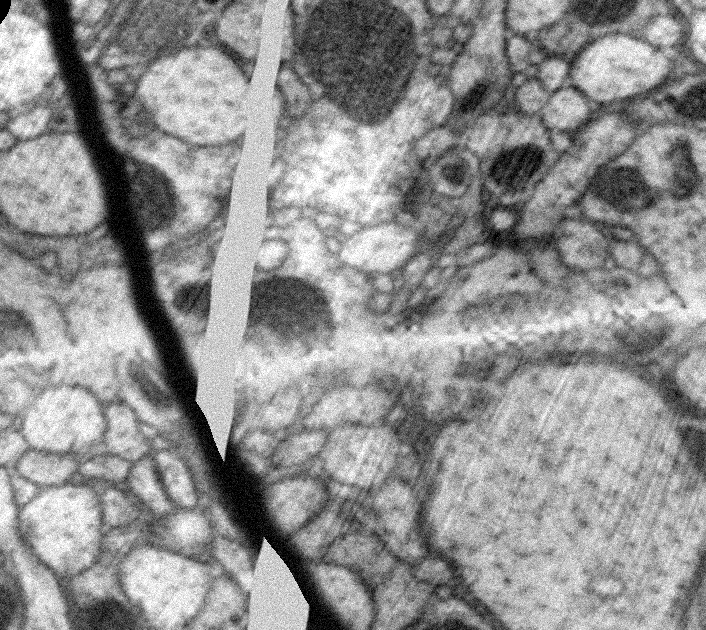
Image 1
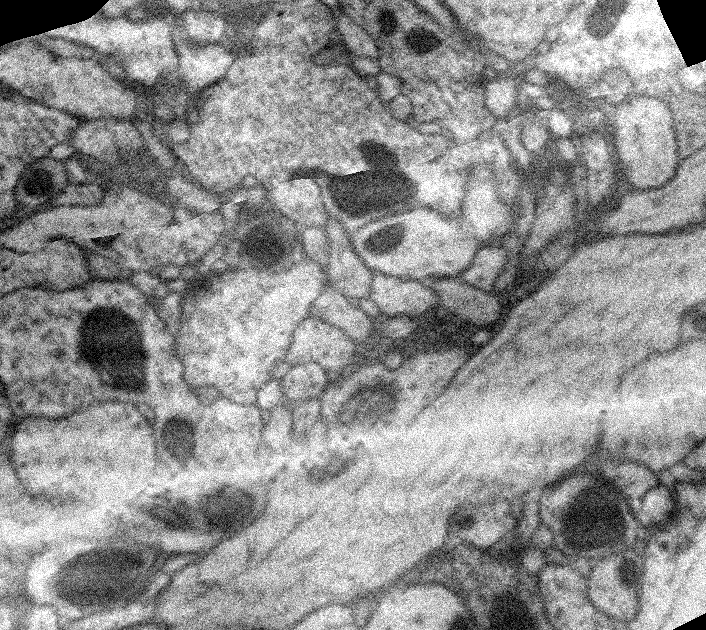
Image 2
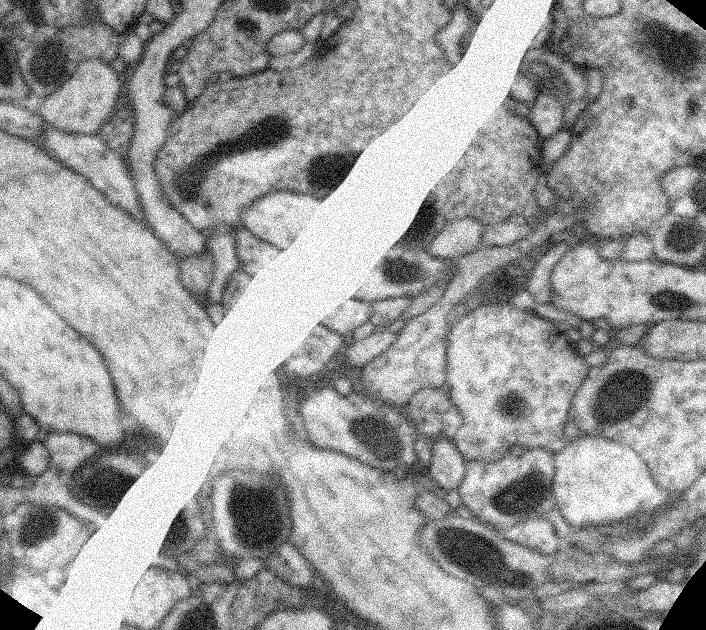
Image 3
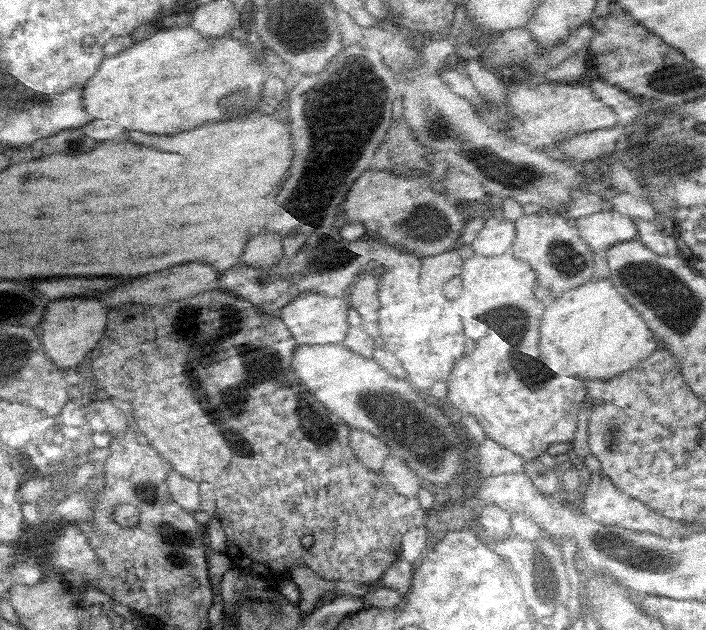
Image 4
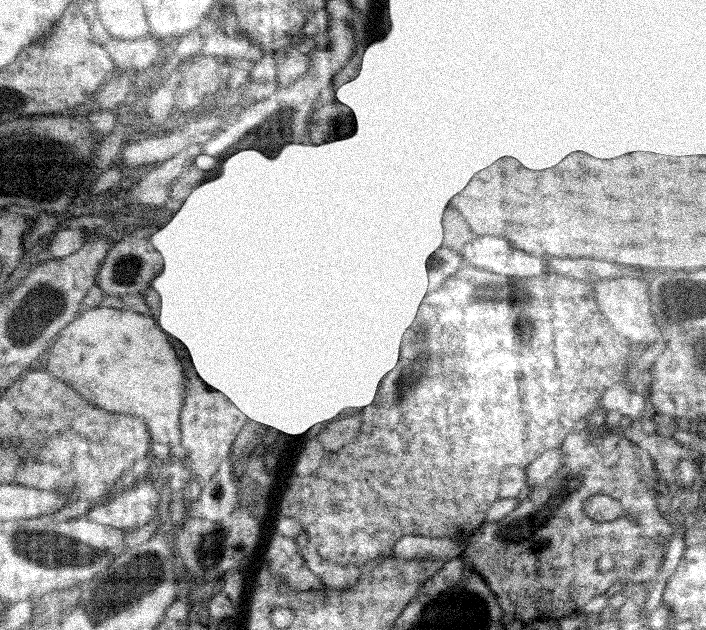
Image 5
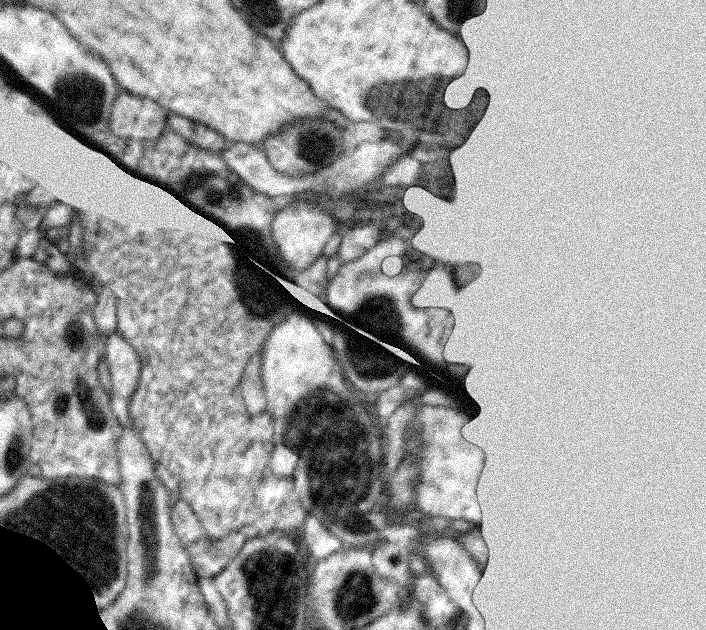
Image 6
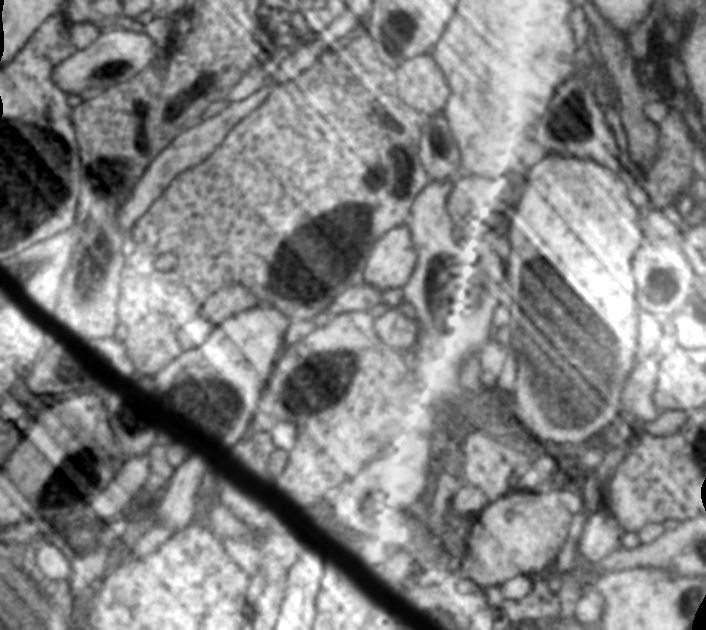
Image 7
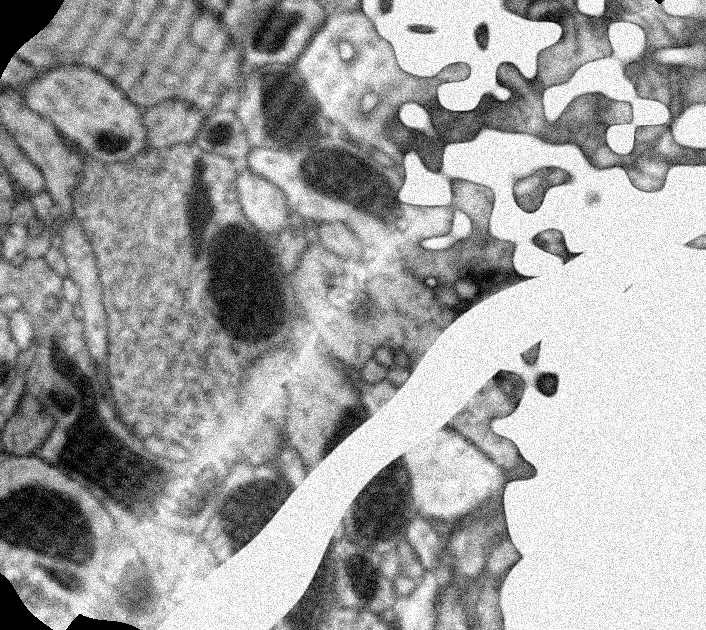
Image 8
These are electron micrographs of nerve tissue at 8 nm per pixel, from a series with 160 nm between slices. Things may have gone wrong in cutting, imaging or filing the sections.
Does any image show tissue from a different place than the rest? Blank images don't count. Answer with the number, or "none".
1

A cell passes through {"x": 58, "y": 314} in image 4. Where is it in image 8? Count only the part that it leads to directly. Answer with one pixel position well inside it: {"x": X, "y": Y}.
{"x": 169, "y": 124}

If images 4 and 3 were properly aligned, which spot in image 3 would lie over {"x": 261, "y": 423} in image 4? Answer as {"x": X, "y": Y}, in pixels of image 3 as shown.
{"x": 289, "y": 147}

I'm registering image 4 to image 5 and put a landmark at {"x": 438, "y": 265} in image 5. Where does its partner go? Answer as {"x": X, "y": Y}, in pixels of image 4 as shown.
{"x": 267, "y": 280}

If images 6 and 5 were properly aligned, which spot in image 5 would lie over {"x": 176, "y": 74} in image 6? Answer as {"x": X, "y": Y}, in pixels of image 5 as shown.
{"x": 603, "y": 228}

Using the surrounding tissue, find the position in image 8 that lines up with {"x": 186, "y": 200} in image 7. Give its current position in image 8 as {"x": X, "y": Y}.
{"x": 145, "y": 388}

